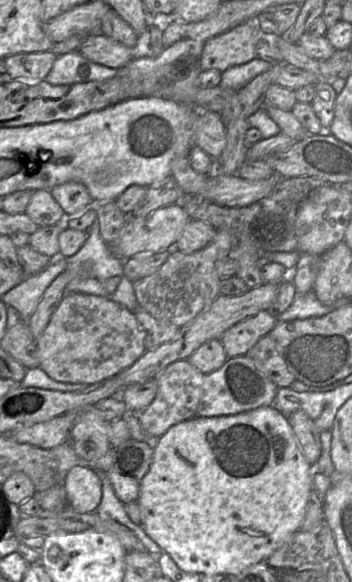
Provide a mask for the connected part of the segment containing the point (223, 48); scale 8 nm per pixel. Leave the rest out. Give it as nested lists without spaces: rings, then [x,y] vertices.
[[[254,20],[244,22],[206,41],[202,55],[202,70],[226,69],[256,58],[256,45],[263,38]]]

